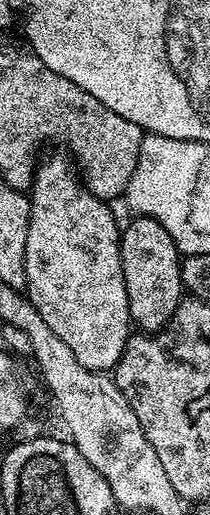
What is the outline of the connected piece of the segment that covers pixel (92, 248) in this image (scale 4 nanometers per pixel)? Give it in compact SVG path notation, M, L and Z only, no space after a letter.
M65 158L44 159L33 176L23 290L39 316L47 320L47 328L71 348L83 368L109 372L131 336L121 263L122 231L109 211L110 203L89 193L74 163Z

